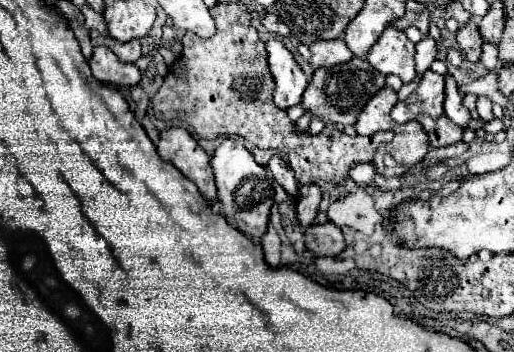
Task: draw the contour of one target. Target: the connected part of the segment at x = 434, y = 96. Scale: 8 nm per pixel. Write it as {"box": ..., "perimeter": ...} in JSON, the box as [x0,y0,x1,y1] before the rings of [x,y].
{"box":[391,70,445,124],"perimeter":[[[427,70],[421,78],[419,88],[405,100],[397,102],[391,110],[391,118],[399,124],[415,120],[419,114],[427,114],[431,118],[439,118],[443,114],[445,102],[445,76]]]}

